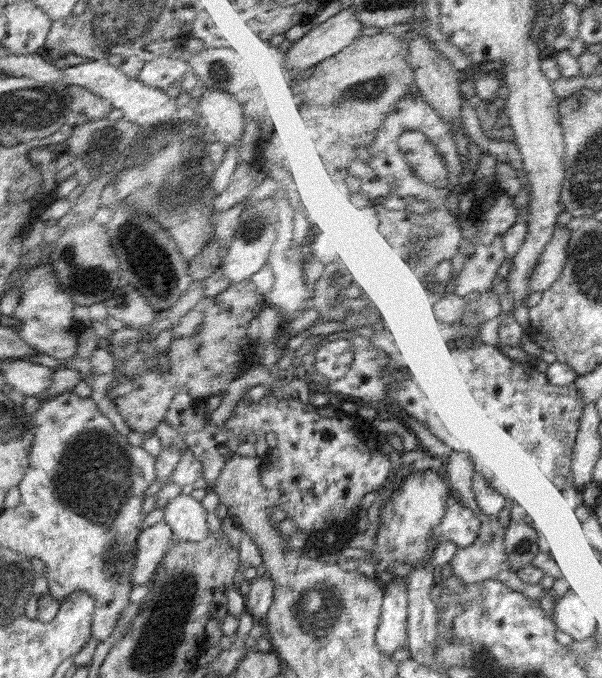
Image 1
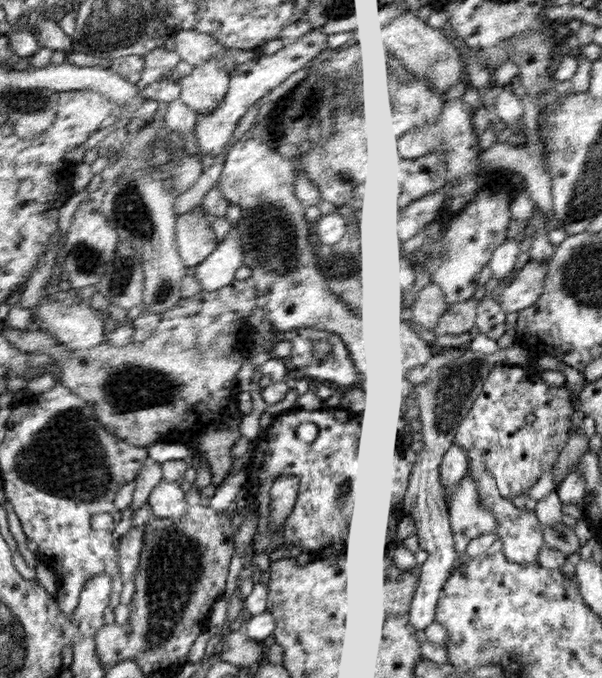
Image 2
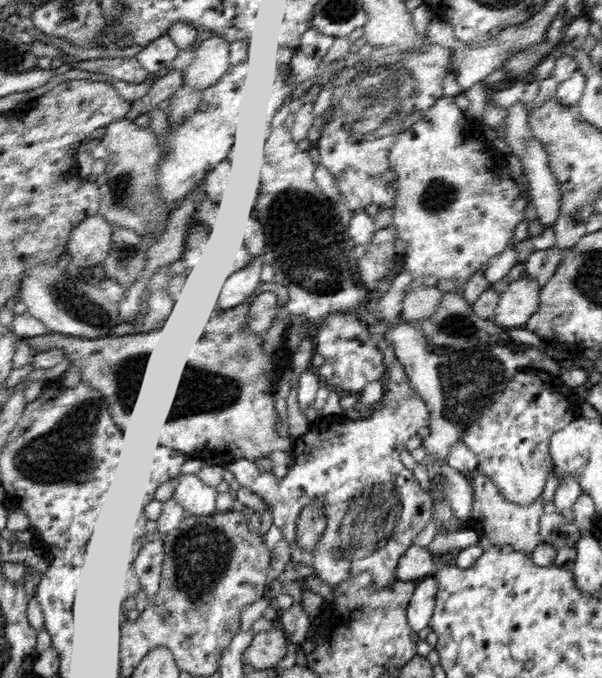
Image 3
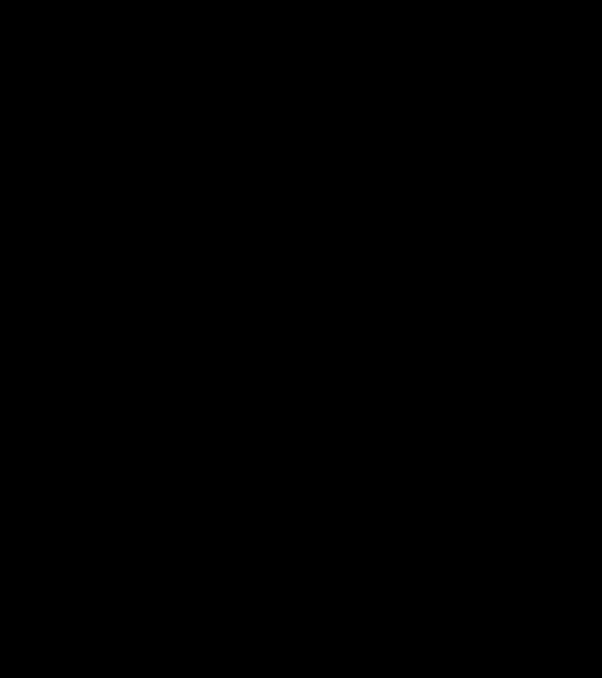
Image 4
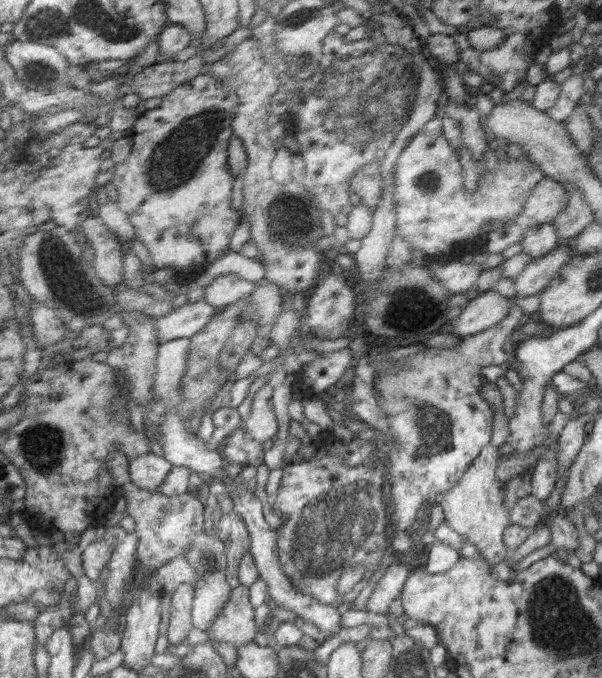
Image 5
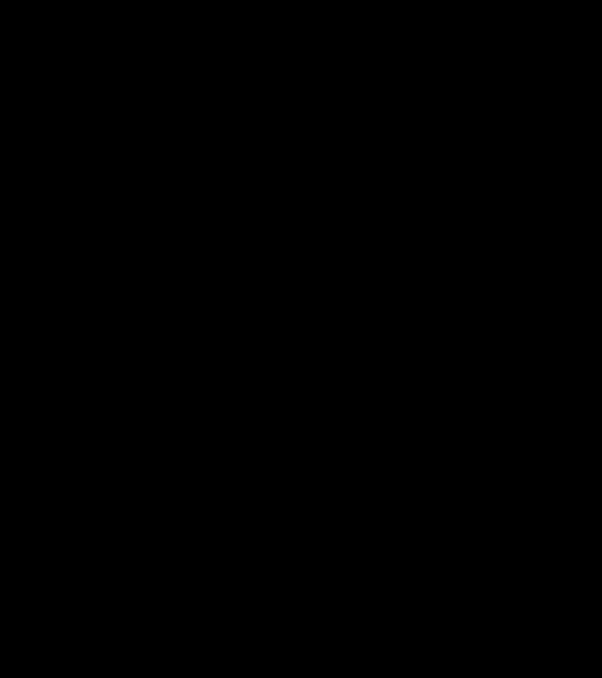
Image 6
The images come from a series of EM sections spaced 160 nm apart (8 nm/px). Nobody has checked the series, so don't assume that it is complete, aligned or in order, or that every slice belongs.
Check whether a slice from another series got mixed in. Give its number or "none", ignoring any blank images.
none

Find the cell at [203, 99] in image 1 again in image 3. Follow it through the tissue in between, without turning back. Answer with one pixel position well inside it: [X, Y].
[210, 61]

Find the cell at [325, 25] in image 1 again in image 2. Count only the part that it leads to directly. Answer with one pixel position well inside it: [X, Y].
[213, 131]

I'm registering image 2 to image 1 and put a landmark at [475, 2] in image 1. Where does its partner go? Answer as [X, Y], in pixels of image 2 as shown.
[488, 5]

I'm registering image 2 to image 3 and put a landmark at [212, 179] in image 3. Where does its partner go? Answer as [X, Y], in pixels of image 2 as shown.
[210, 183]

